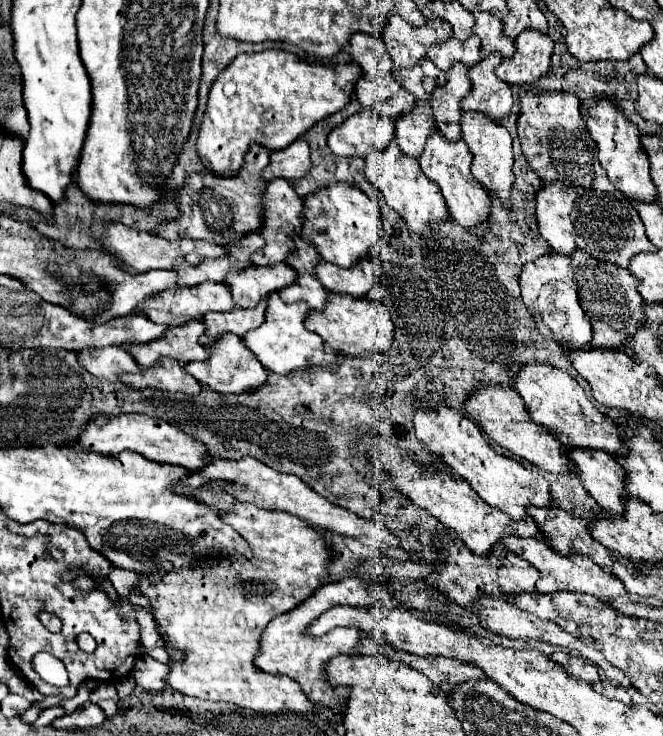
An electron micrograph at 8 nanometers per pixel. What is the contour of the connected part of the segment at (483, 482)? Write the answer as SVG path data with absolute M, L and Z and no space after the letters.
M444 406L438 408L438 412L416 410L414 428L416 436L428 446L428 450L442 456L442 460L458 476L462 476L486 504L502 510L504 514L508 514L508 518L516 522L528 520L532 518L528 514L528 506L552 506L554 498L550 494L550 486L546 484L544 474L538 468L524 468L514 458L498 454L478 432L478 426L474 426L474 422L470 422L468 418L462 418L456 410Z

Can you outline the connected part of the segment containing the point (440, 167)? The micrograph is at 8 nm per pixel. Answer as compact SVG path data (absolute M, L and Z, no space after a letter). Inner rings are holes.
M432 134L424 146L422 158L420 158L420 168L426 174L426 178L430 178L432 182L436 182L440 186L440 192L446 200L450 218L454 222L458 222L462 228L468 230L482 230L482 232L490 232L490 206L492 200L486 194L486 190L482 190L482 186L478 186L478 182L474 182L474 176L470 174L470 150L466 146L466 142L446 142L446 138L442 138L442 134Z

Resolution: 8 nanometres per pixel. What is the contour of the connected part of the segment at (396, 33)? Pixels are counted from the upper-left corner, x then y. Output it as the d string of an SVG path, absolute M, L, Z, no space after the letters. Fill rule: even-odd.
M400 16L386 20L382 38L394 66L414 66L426 58L432 44L444 42L452 36L452 26L442 20L428 20L424 26L414 28Z

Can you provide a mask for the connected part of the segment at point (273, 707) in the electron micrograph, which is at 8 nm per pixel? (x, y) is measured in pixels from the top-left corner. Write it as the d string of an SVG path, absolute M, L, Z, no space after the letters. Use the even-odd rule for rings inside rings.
M238 504L230 512L222 512L222 518L226 524L230 524L238 534L246 538L250 544L254 556L238 558L222 556L220 562L206 562L202 566L192 566L186 570L172 570L164 578L140 578L140 586L134 588L150 598L150 602L156 606L154 618L162 626L162 630L168 634L170 642L186 652L186 660L180 664L168 662L170 676L166 678L168 686L174 690L196 696L202 700L222 700L232 702L240 708L252 708L256 712L280 712L280 710L294 710L294 712L310 712L316 708L316 704L302 694L300 684L290 680L288 676L280 674L268 674L260 670L254 660L260 654L260 638L264 628L270 620L274 620L280 614L286 614L288 610L296 608L300 602L310 598L324 582L322 578L328 576L328 566L334 558L332 544L324 540L322 532L312 526L310 522L296 518L292 514L280 512L280 510L260 510L254 504Z

